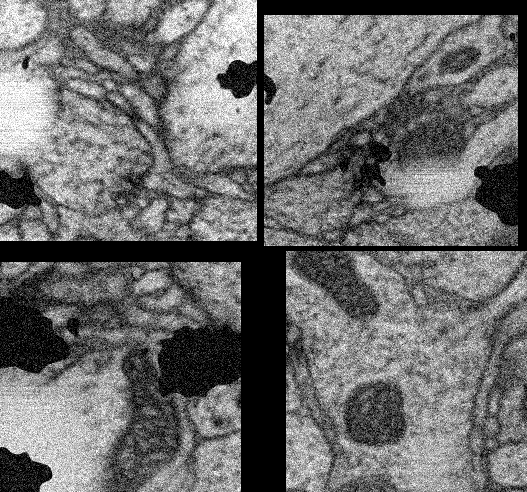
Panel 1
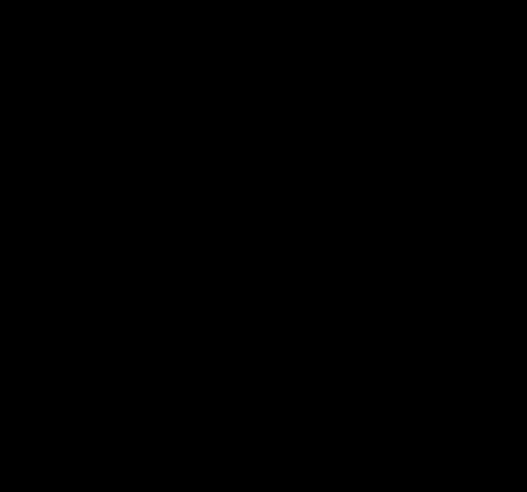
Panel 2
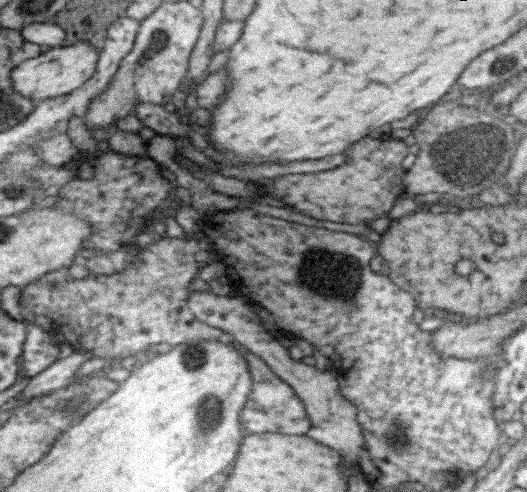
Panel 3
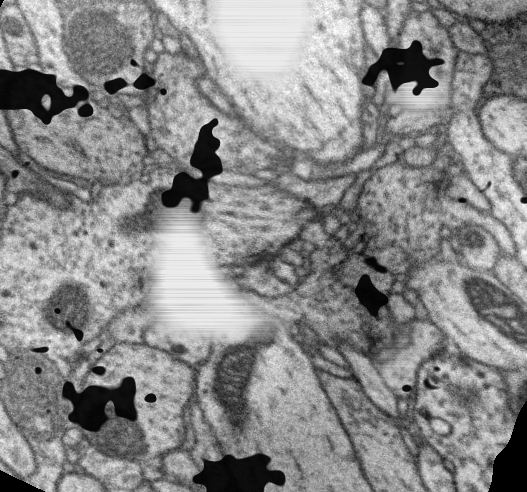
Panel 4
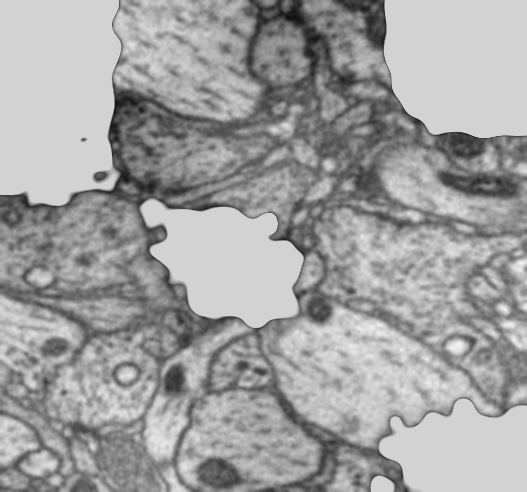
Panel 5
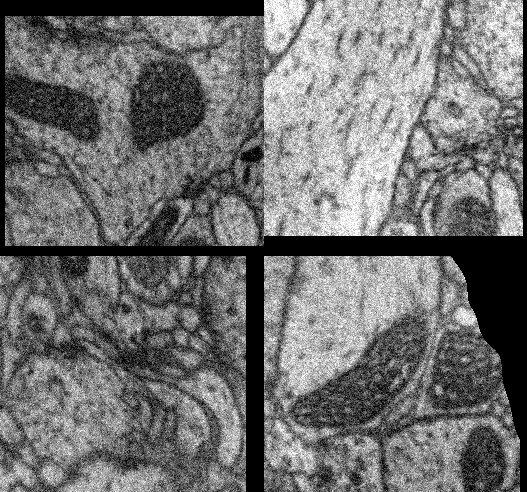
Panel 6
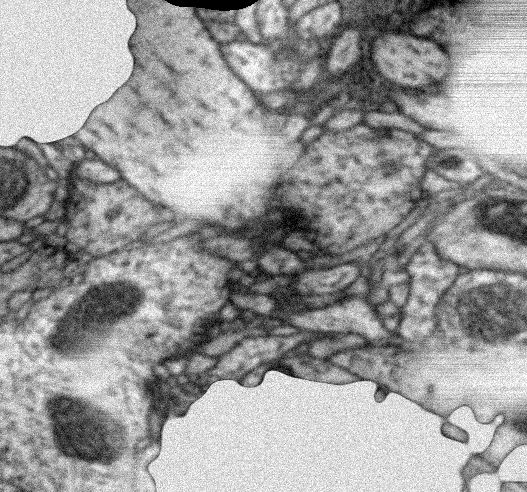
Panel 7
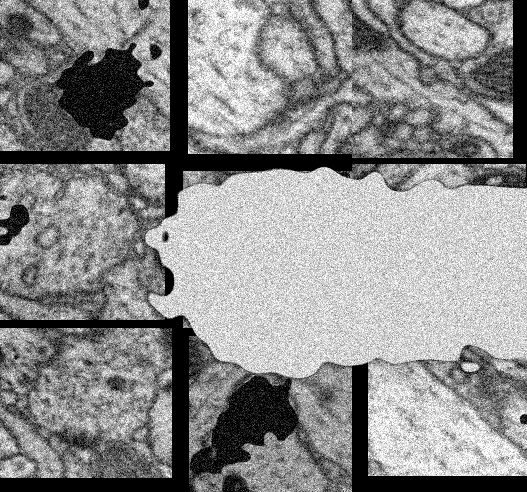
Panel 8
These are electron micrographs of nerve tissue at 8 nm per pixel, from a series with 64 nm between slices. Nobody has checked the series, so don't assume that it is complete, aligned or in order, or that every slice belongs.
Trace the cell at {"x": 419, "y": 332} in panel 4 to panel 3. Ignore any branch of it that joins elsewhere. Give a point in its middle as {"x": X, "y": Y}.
{"x": 39, "y": 352}

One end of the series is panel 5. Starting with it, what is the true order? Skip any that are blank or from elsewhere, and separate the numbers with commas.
5, 8, 3, 4, 1, 7, 6

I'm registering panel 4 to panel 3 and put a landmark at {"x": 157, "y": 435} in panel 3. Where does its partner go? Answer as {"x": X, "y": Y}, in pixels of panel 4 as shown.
{"x": 269, "y": 404}

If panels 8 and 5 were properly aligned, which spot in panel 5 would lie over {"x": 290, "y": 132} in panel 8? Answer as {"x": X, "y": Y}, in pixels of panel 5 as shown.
{"x": 287, "y": 121}

